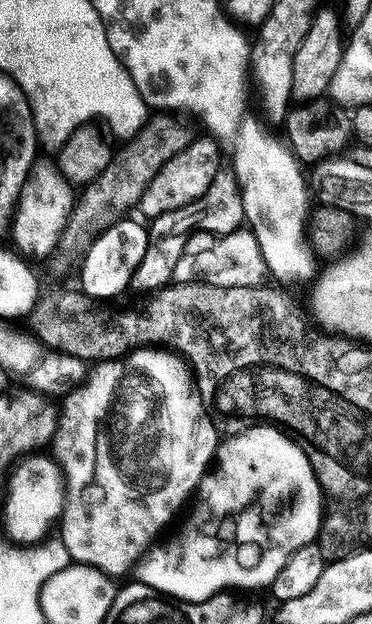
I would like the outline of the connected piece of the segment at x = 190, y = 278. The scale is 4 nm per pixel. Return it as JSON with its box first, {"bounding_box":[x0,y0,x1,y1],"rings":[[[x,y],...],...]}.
{"bounding_box":[171,230,266,288],"rings":[[[237,230],[221,236],[215,236],[213,232],[195,231],[184,241],[184,248],[172,270],[171,279],[178,284],[255,288],[265,283],[264,276],[266,277],[264,255],[251,230]]]}

